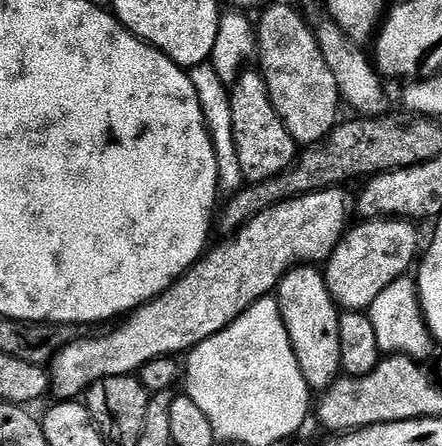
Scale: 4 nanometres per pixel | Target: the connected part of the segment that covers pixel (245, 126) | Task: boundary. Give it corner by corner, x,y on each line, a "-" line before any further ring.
243,72
230,89
230,110
232,111
232,131
236,155
240,159
243,182
255,183
279,177
296,160
296,142
284,127
276,107
272,107
268,87
261,72

